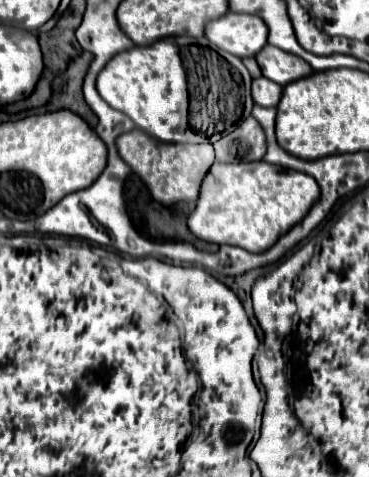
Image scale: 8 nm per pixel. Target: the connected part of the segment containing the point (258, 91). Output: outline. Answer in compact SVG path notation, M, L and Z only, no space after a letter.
M257 78L253 80L253 102L259 106L277 106L281 100L281 86L267 80L267 78Z

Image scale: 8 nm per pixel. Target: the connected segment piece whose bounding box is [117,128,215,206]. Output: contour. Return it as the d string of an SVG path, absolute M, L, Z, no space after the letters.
M131 130L117 138L119 156L131 166L131 170L147 184L153 200L171 206L177 202L189 202L199 198L199 186L207 170L211 168L215 154L211 144L165 144L143 130Z

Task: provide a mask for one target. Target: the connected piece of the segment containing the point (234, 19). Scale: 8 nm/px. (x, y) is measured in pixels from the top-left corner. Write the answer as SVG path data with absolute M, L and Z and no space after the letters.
M227 12L205 26L205 36L221 50L247 58L267 44L267 26L259 16Z

